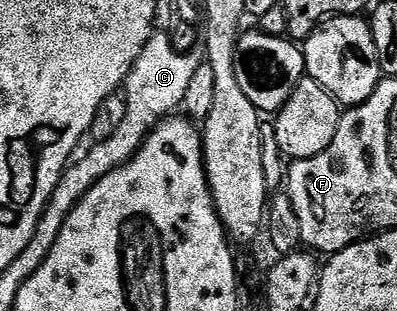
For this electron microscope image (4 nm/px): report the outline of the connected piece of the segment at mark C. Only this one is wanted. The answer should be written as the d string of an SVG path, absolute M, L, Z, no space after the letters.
M155 33L147 41L143 53L135 61L131 73L125 78L123 84L123 94L126 99L126 109L123 118L117 128L102 143L94 142L89 148L90 151L85 156L70 162L66 167L64 175L61 176L65 185L73 179L77 171L83 169L83 175L89 177L91 173L99 171L99 177L83 189L84 195L92 189L107 173L111 173L117 167L122 167L127 160L132 159L134 153L145 144L145 139L149 136L154 127L162 119L170 118L173 111L180 108L184 98L191 86L191 77L203 63L202 56L197 53L181 54L173 48L172 41L168 34Z

